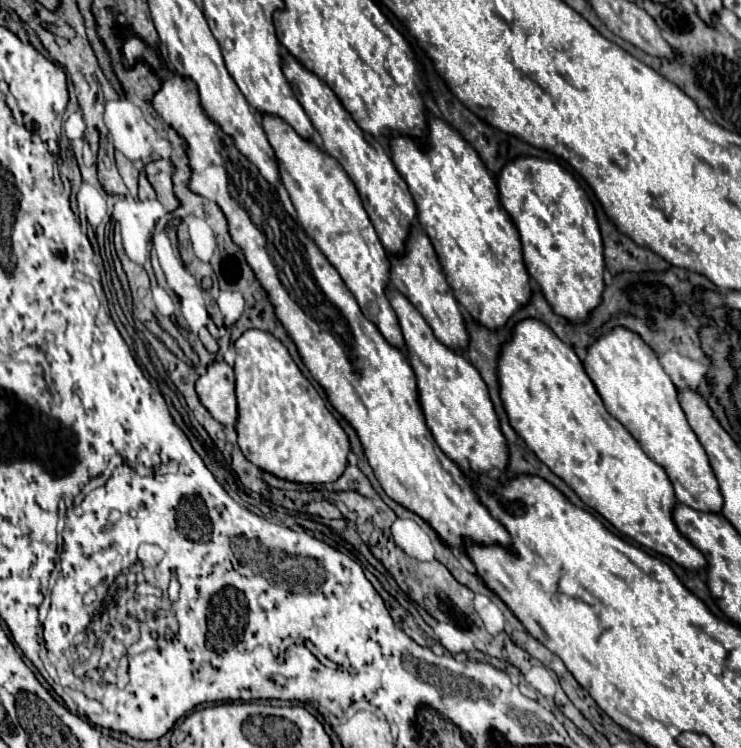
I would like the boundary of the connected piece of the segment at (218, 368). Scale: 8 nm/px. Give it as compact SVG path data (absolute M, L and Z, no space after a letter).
M215 360L207 366L207 372L199 376L195 384L201 404L209 414L223 426L235 426L237 420L237 402L235 402L235 376L233 368Z

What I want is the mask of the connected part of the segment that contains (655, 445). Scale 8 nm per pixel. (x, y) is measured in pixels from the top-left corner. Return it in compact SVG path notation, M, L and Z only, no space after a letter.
M617 326L587 348L583 366L607 412L611 412L611 416L615 416L627 432L639 440L643 452L647 452L647 456L665 470L675 488L677 502L701 512L721 512L723 498L707 454L687 424L685 412L677 400L675 384L643 338L623 326Z

